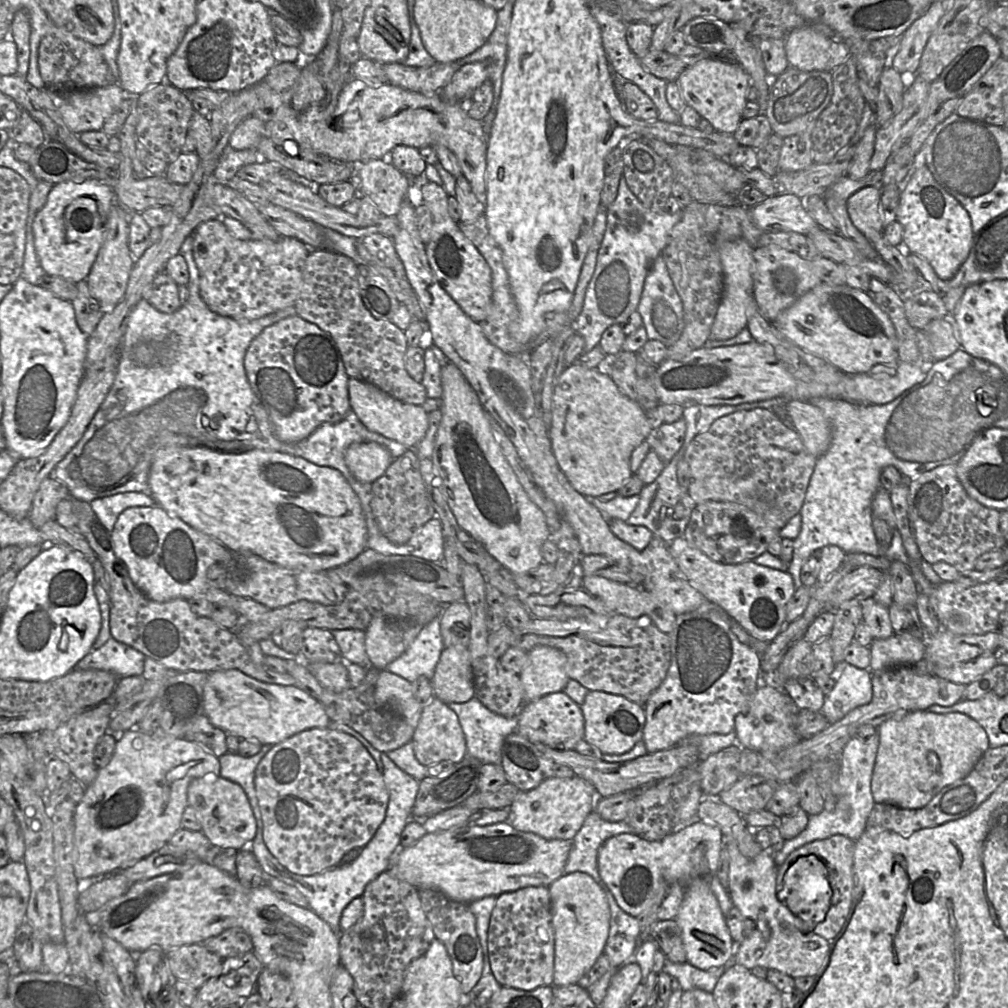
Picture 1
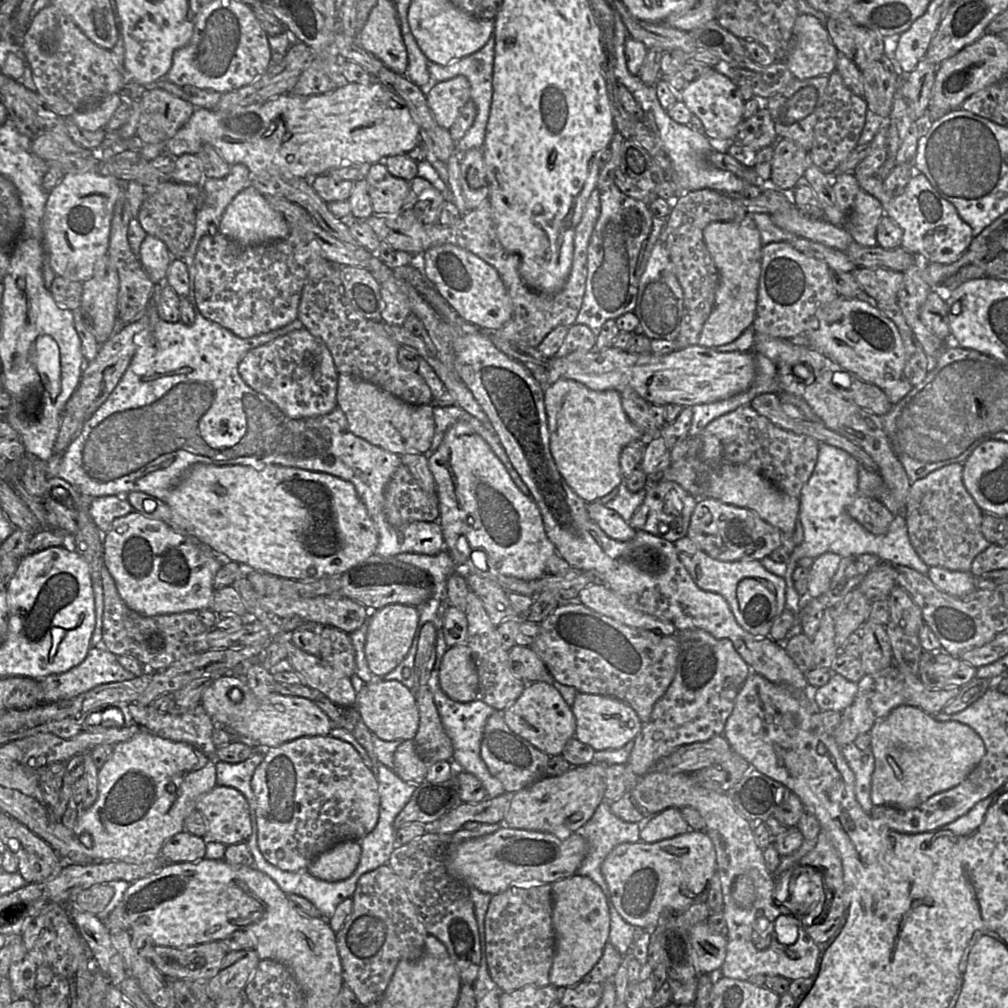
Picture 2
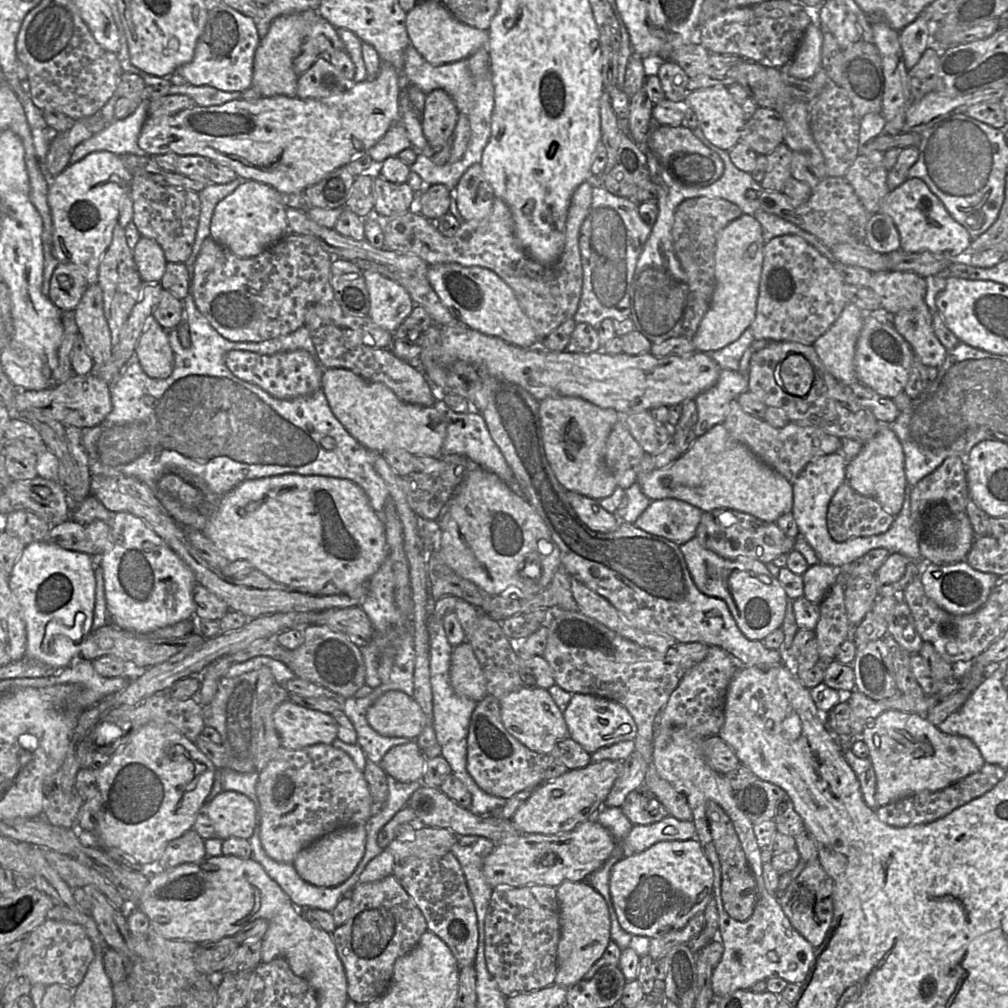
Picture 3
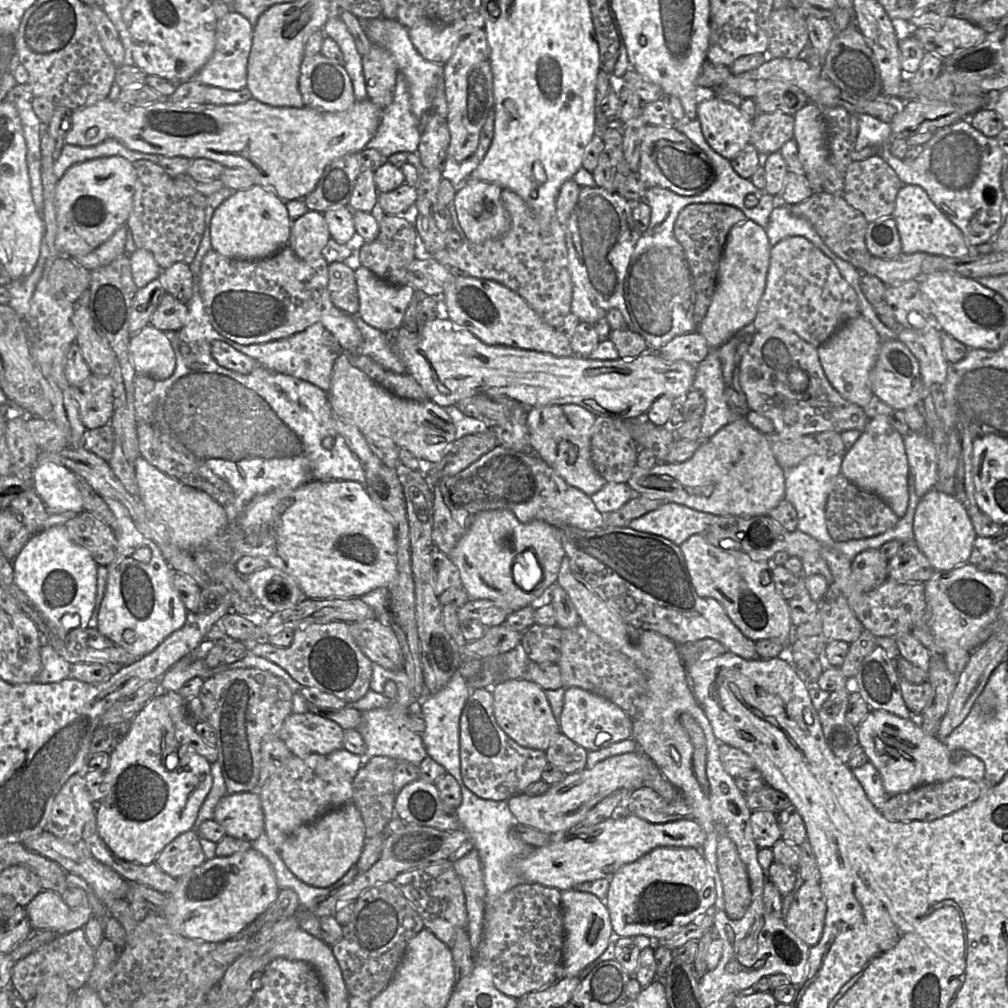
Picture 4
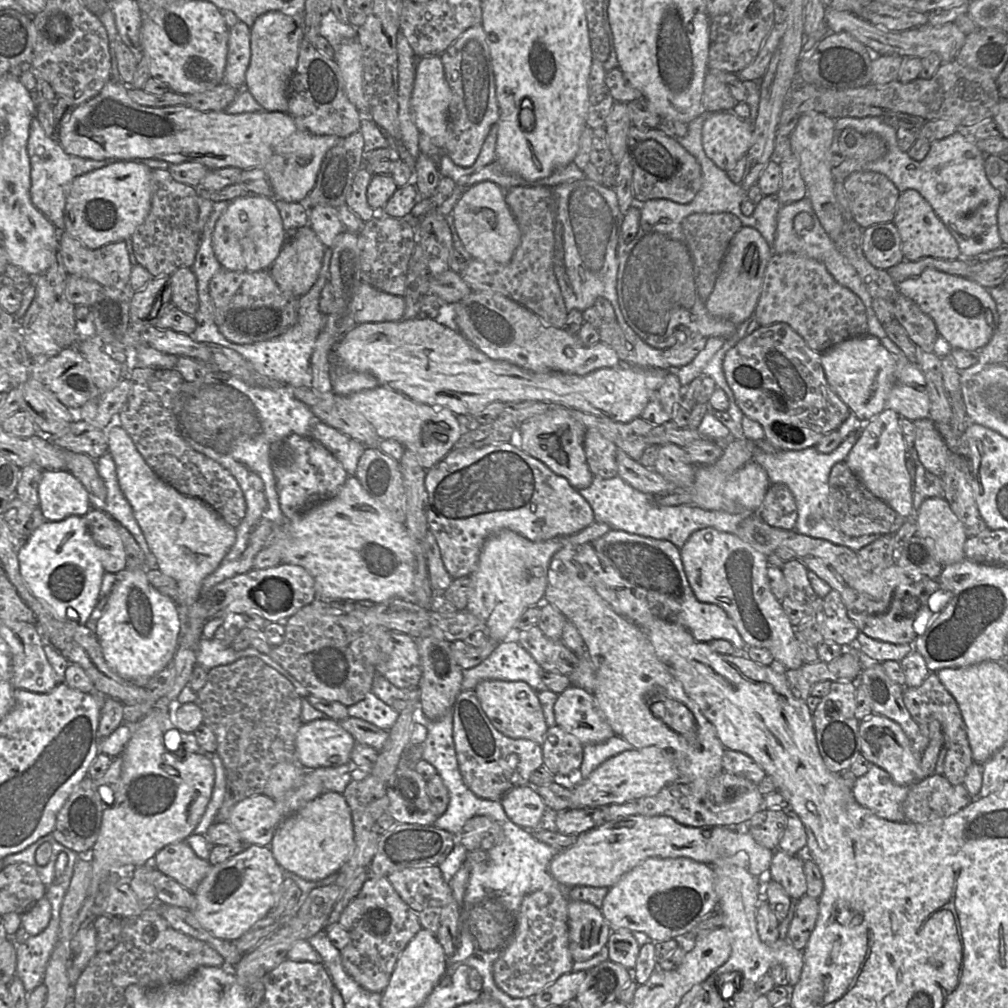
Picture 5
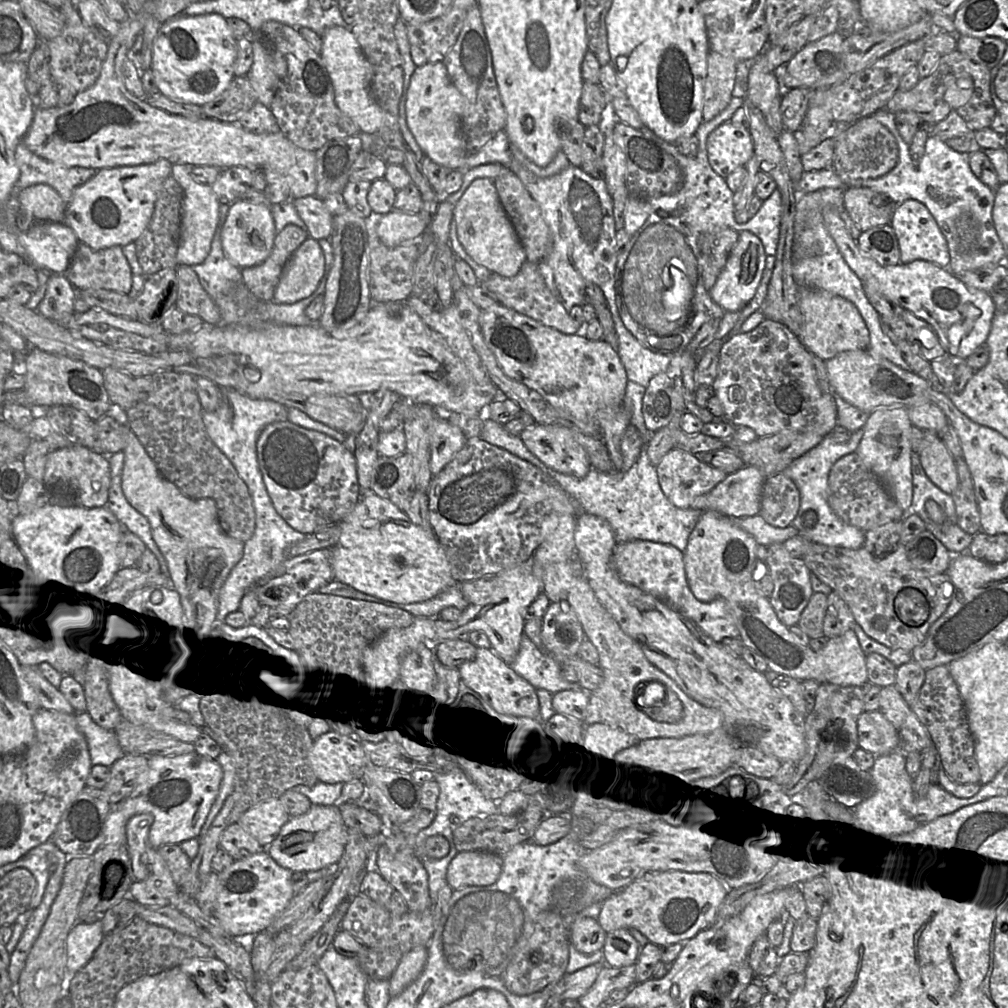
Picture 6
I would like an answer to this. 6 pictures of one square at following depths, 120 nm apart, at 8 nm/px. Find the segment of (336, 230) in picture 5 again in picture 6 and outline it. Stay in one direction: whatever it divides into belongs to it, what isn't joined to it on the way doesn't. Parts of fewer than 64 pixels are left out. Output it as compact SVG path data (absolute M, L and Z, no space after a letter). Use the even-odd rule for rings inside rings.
M305 196L291 199L299 217L307 226L308 236L315 239L329 239L333 228L333 217L322 199Z

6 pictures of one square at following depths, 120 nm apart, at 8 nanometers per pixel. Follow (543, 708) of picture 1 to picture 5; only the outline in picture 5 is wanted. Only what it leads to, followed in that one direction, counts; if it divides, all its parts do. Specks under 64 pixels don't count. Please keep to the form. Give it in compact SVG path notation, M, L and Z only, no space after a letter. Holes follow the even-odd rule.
M484 680L474 691L480 705L493 724L503 735L514 739L528 739L540 745L545 741L548 726L538 699L538 692L523 681Z

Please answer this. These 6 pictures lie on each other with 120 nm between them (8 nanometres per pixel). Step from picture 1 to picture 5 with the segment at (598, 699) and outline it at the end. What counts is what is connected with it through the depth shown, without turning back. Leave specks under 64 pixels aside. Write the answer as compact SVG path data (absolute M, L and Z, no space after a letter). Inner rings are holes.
M569 686L559 694L554 705L556 725L575 736L583 745L603 742L615 734L600 711L593 693L577 686Z

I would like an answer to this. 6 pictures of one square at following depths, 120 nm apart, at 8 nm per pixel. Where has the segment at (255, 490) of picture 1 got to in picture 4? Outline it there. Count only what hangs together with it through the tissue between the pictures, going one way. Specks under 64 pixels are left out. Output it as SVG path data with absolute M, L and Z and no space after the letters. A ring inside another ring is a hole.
M351 480L310 481L294 490L275 489L265 494L255 496L245 507L241 514L233 541L233 550L237 557L257 556L264 558L269 566L281 569L292 576L306 595L306 598L350 598L361 597L378 587L390 589L397 576L397 545L394 523L389 514L371 499L364 486Z

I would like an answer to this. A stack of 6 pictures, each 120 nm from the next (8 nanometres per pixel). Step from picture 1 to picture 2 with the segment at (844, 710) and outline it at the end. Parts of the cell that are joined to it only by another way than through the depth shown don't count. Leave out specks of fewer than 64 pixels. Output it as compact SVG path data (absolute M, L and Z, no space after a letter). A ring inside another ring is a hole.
M833 673L828 683L819 688L809 688L811 702L820 711L843 712L850 706L857 694L858 684Z

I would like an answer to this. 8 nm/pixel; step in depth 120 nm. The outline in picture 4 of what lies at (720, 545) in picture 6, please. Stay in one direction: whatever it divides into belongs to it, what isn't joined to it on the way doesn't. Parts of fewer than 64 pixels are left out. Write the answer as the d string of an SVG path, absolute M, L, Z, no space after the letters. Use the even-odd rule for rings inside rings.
M693 534L680 546L687 570L696 593L702 598L713 598L720 602L727 615L744 636L757 642L763 639L777 638L784 646L789 646L791 622L788 601L776 590L772 579L772 572L767 561L755 561L748 554L740 550L716 547L701 534Z

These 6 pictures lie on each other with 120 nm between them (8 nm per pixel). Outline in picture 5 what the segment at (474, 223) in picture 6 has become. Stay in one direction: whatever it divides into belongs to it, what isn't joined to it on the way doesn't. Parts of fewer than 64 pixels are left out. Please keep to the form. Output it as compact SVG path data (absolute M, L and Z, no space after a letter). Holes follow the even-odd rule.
M482 181L469 187L456 203L453 216L457 233L472 258L500 264L510 262L520 245L521 233L502 187L492 181Z

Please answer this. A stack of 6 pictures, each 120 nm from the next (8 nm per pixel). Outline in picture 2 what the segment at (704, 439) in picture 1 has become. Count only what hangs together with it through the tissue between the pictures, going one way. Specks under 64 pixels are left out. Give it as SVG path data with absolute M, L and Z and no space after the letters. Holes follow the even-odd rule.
M750 405L740 406L713 420L698 435L690 437L686 456L698 457L701 442L707 436L720 440L725 462L753 469L781 491L796 498L800 497L801 489L809 480L818 459L820 443L816 439L778 427Z

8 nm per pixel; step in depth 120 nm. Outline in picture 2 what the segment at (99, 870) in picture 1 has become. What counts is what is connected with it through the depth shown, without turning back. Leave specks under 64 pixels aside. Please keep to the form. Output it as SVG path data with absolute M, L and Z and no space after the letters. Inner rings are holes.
M149 732L135 734L129 740L119 742L114 745L114 750L110 758L99 768L98 771L98 798L95 803L87 810L80 810L73 832L76 836L88 834L92 840L89 849L89 857L93 861L122 861L126 863L141 863L160 855L165 842L172 836L185 830L184 822L191 811L196 808L198 799L205 793L211 791L216 785L216 763L215 757L208 757L202 750L191 743L173 740Z

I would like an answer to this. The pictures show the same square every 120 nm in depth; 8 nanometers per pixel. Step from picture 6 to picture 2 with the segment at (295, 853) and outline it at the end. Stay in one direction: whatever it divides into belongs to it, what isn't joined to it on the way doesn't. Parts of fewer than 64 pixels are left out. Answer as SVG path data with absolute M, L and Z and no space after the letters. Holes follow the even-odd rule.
M347 840L318 855L307 870L317 879L338 882L349 878L354 873L360 858L360 841Z

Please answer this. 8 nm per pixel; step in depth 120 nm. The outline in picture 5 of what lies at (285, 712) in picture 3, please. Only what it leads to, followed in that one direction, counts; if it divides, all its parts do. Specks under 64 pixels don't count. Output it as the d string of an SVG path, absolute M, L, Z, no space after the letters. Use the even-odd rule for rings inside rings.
M315 719L303 723L297 733L297 758L307 770L341 766L351 761L355 743L336 720Z

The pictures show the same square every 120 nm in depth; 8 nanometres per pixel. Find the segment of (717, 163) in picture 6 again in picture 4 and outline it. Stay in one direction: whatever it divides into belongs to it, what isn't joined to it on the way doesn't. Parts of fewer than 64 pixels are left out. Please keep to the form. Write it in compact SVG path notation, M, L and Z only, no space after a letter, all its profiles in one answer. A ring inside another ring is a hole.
M705 93L697 105L697 119L710 147L728 160L750 143L752 121L739 107Z

